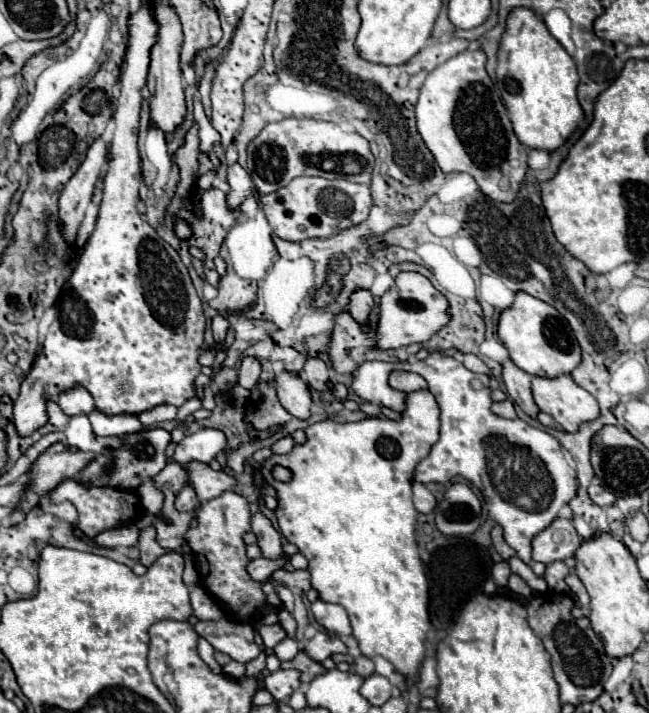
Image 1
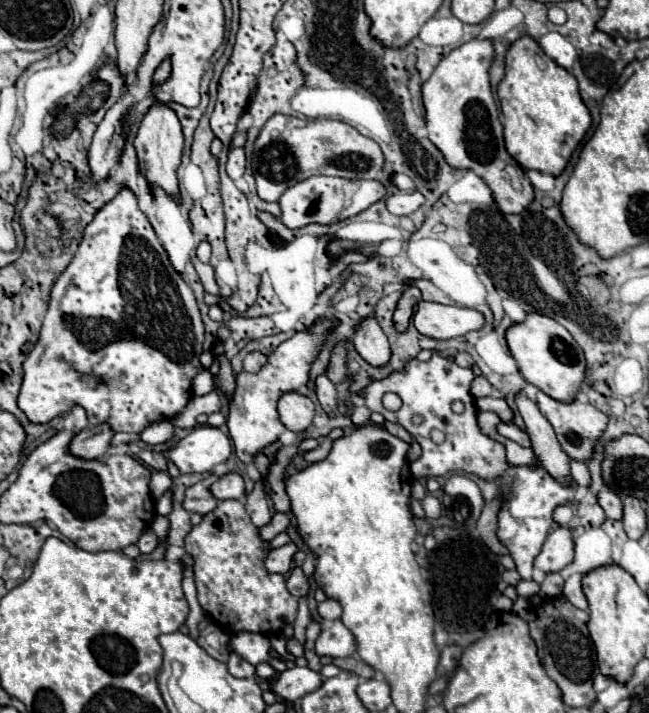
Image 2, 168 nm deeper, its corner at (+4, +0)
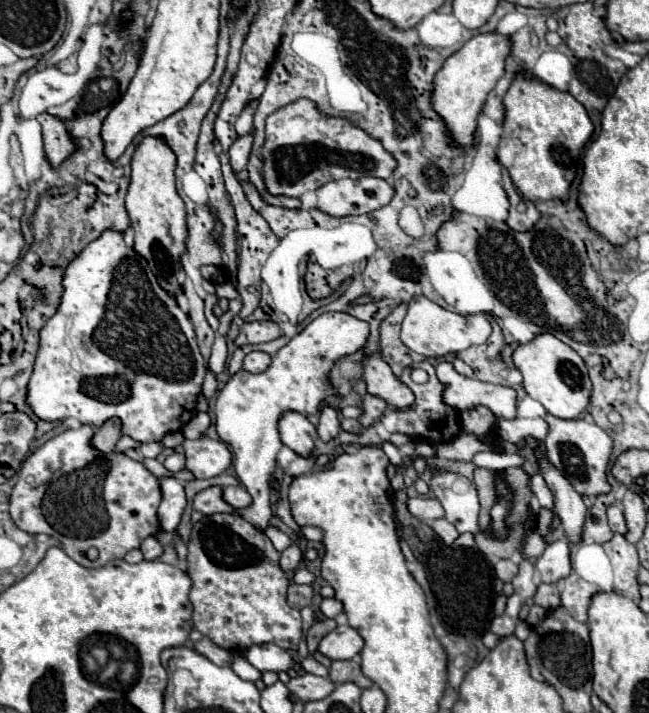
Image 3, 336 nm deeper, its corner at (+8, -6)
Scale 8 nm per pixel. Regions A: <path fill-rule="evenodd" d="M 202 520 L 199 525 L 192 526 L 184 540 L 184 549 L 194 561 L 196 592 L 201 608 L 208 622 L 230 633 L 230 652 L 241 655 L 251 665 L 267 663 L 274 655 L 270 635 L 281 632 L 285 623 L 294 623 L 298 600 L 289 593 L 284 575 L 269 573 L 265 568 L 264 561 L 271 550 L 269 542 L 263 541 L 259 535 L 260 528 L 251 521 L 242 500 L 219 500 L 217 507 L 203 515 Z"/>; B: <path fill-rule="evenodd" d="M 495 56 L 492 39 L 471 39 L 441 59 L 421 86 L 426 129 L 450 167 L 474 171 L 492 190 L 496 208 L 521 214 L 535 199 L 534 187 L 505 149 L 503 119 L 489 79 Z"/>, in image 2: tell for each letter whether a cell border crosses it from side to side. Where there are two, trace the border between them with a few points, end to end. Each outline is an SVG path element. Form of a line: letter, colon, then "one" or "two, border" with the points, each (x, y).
A: two, border (269, 635), (259, 632), (242, 631), (233, 633), (230, 636)
B: one

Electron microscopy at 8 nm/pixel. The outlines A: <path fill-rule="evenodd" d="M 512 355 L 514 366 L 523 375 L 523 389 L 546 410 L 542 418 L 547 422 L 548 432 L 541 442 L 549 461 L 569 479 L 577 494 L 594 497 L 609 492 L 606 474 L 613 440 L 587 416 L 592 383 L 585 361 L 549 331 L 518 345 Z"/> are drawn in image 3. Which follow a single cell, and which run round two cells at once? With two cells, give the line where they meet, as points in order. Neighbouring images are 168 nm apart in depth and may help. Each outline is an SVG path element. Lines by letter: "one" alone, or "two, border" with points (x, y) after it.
A: two, border (546, 412), (548, 411), (561, 418), (587, 416)

